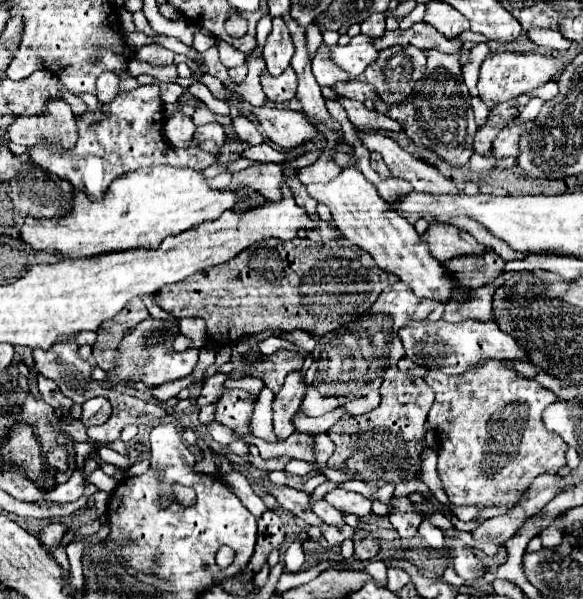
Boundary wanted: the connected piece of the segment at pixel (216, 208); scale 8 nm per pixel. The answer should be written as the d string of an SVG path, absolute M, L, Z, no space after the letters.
M157 165L117 177L99 201L91 201L87 195L75 191L75 205L65 219L41 221L27 217L21 227L21 239L33 249L59 251L67 257L91 257L141 247L155 249L165 237L187 231L203 221L213 221L241 201L243 195L239 191L209 189L207 177L197 169Z

